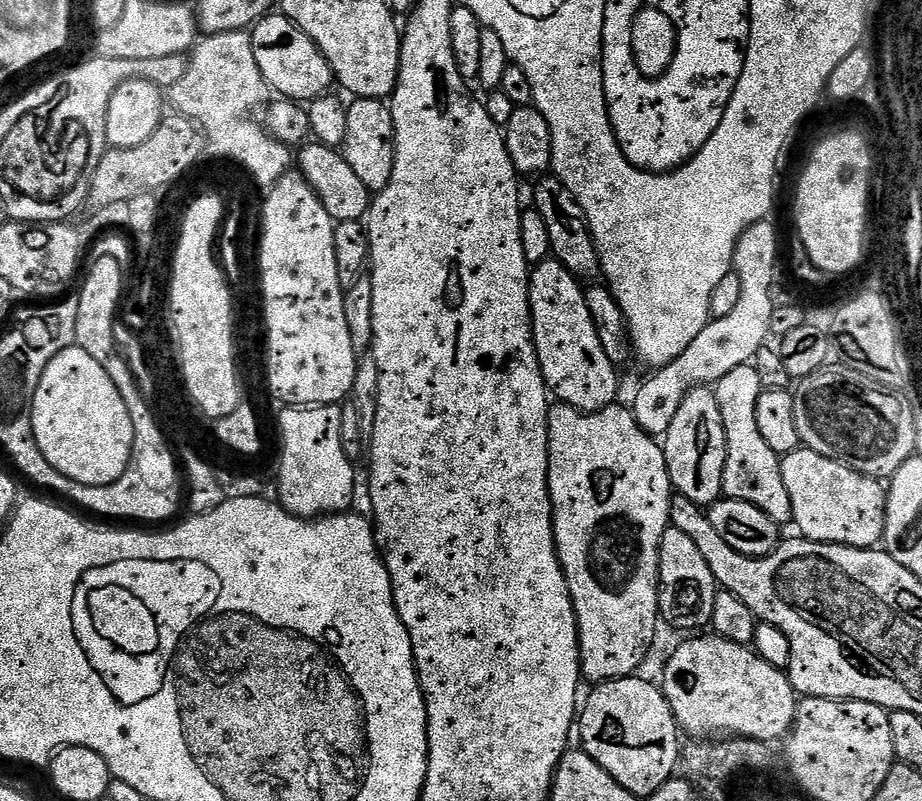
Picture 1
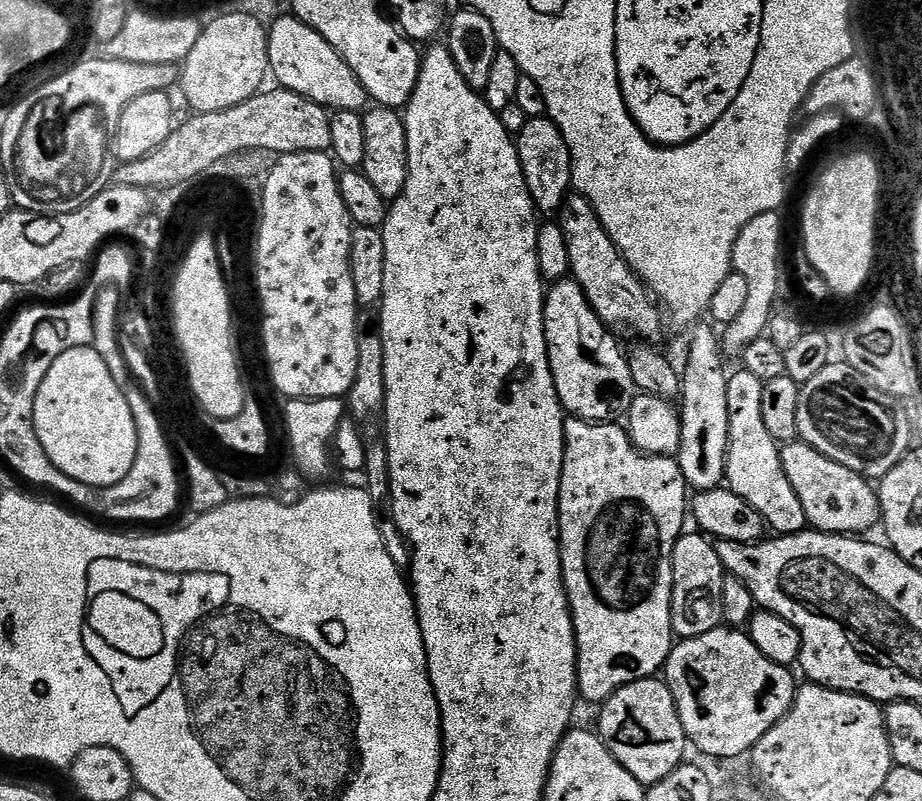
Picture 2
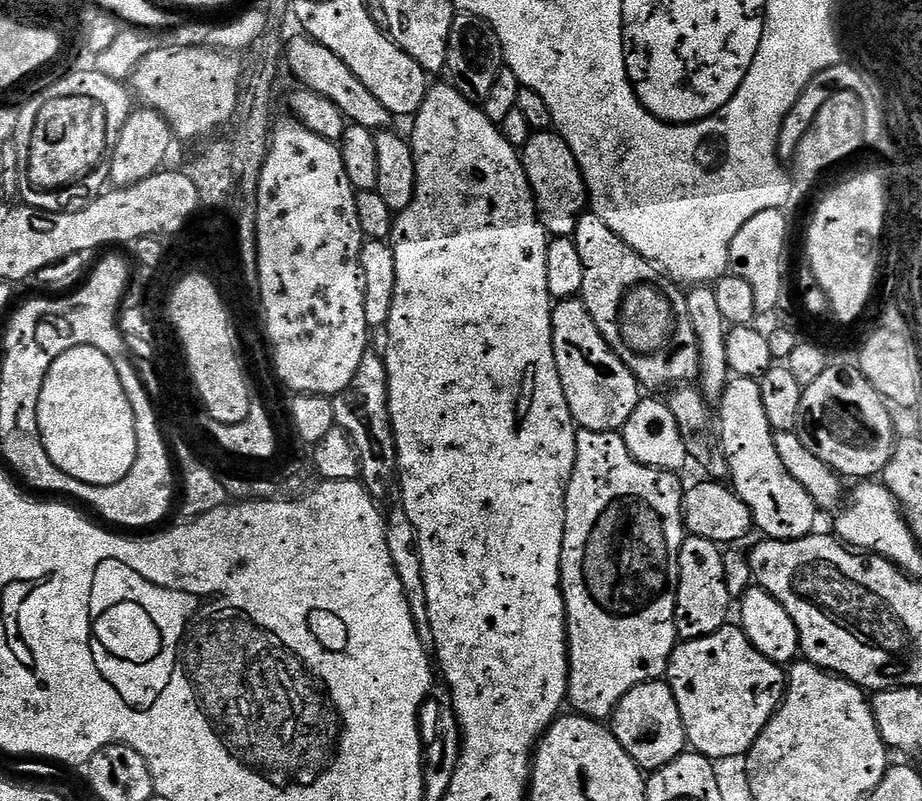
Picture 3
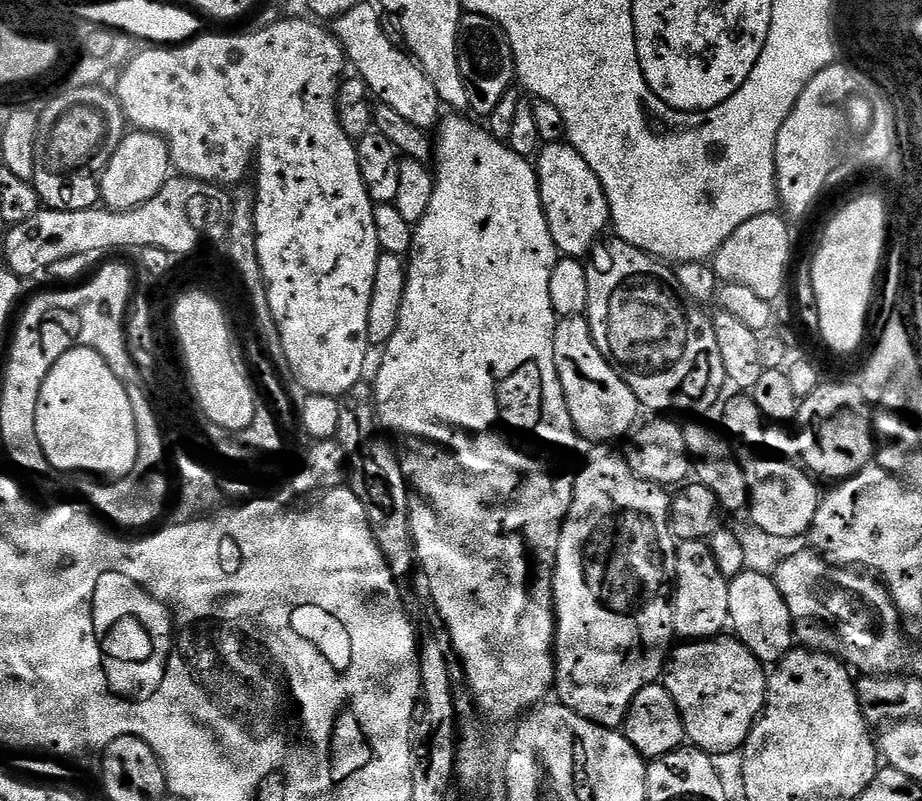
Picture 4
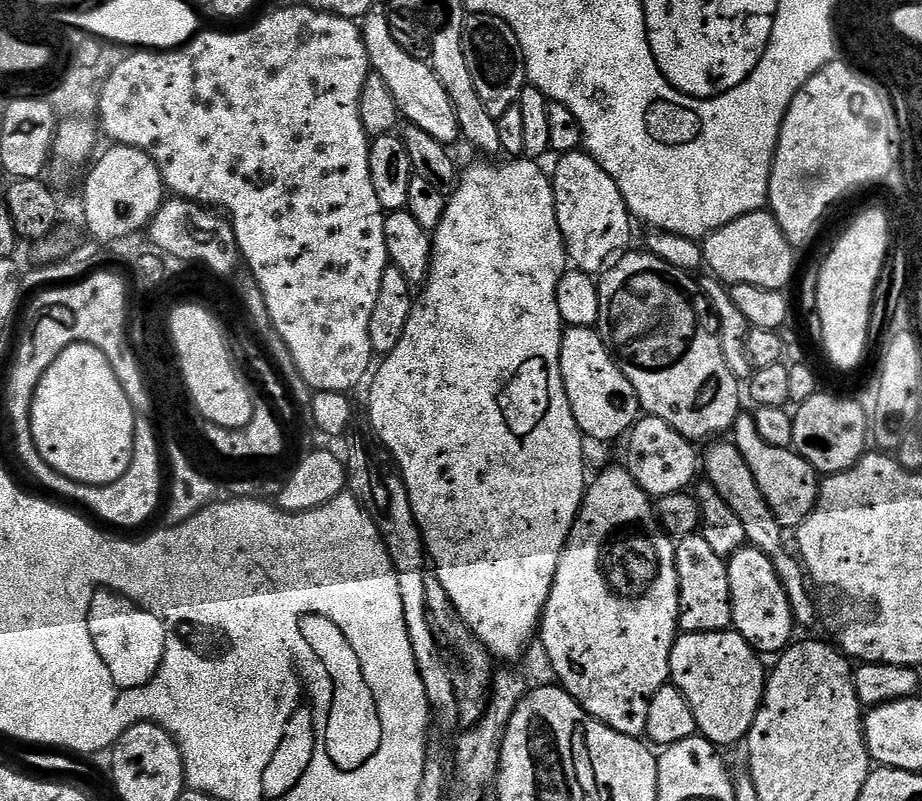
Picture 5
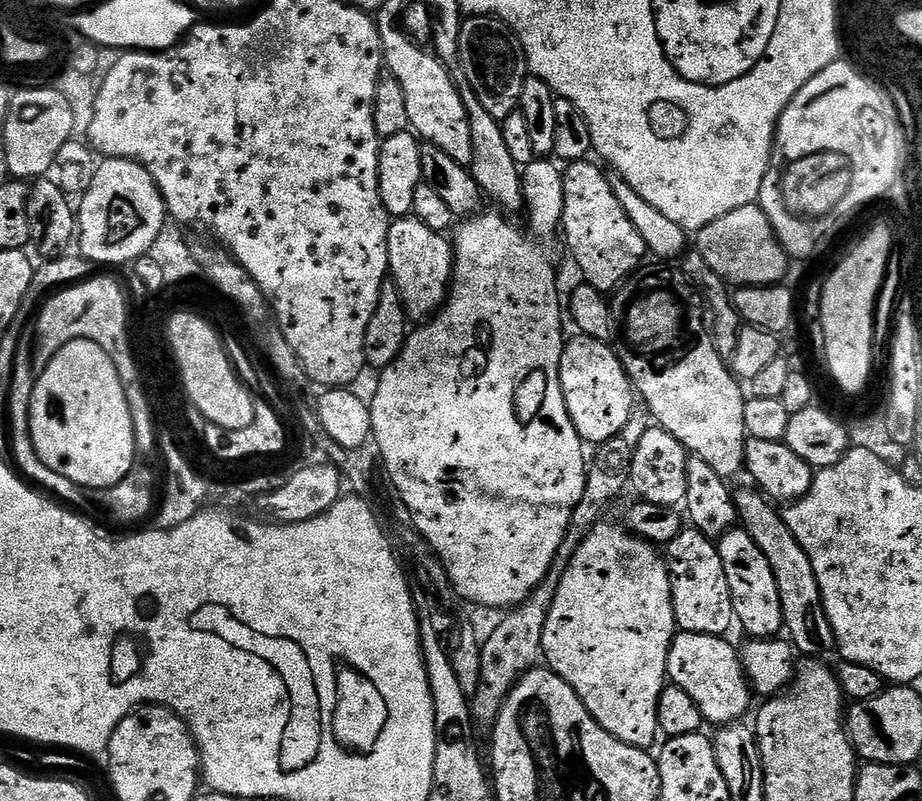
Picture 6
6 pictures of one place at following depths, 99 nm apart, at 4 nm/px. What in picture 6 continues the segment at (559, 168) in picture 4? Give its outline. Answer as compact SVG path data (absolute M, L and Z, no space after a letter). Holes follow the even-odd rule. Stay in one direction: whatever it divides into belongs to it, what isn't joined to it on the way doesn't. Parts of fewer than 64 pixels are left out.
M591 159L578 160L569 163L564 172L562 236L564 232L572 260L584 275L581 276L583 283L612 294L643 265L640 263L649 251L646 242L642 242L642 234L634 230L634 222L626 218L626 210L622 210L618 198L614 198L608 172L599 163L592 163Z

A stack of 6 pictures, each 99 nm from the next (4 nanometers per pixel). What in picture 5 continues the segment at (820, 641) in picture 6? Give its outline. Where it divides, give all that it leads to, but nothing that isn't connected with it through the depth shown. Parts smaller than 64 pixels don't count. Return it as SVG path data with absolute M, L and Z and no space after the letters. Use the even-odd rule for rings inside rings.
M720 438L709 443L702 452L702 472L708 481L722 494L723 500L730 505L730 510L738 514L742 527L746 529L746 538L751 547L762 550L772 559L774 570L786 590L786 598L790 602L792 618L797 629L816 628L820 624L820 616L816 613L816 600L812 597L809 577L804 571L803 563L795 555L792 556L783 548L786 530L774 518L766 498L762 498L762 490L758 490L758 482L754 482L754 474L750 466L746 466L746 458L736 449L735 443ZM809 588L809 589L808 589Z

